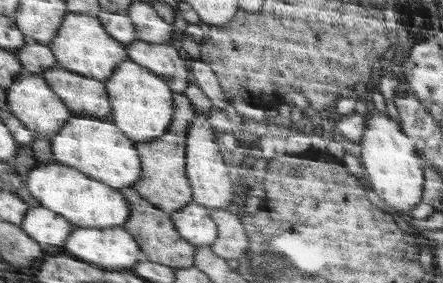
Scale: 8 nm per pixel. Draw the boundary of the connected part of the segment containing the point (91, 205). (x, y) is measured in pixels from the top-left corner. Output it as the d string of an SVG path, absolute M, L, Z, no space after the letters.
M56 161L45 166L33 166L25 178L27 190L33 197L39 199L39 204L49 210L62 214L72 224L83 228L107 229L125 227L130 218L130 203L123 197L118 187L99 182L82 171Z

